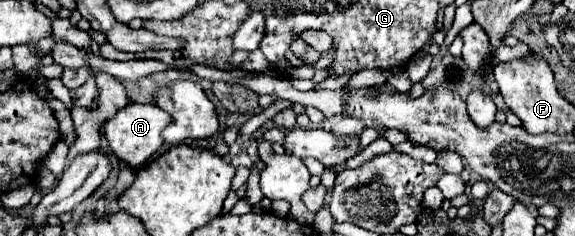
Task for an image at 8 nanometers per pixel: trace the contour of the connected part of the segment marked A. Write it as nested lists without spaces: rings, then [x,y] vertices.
[[[128,103],[122,111],[118,111],[106,125],[104,125],[104,137],[108,139],[110,151],[126,161],[126,165],[138,169],[144,167],[152,155],[162,147],[162,131],[172,123],[172,117],[160,109],[158,105],[144,105],[144,103]]]

